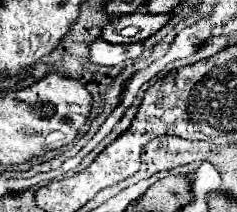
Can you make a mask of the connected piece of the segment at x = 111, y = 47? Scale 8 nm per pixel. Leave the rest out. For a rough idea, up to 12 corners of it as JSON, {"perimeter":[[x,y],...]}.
{"perimeter":[[89,44],[93,64],[117,66],[141,56],[141,44]]}

